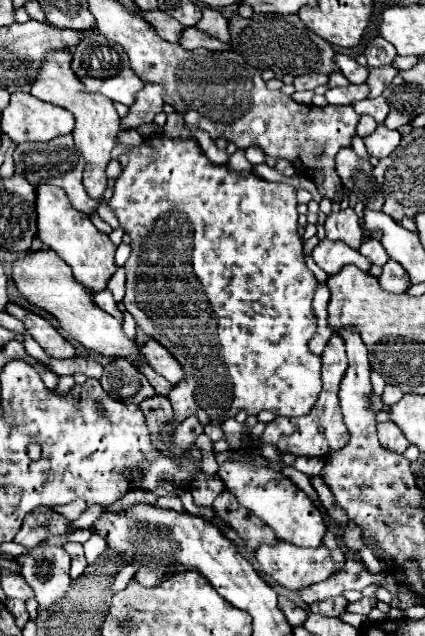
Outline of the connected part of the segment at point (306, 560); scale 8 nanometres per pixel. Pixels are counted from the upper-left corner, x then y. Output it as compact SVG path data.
M278 540L276 544L260 544L256 550L256 560L262 568L262 572L270 574L278 584L290 588L290 590L300 590L304 586L310 584L318 584L322 580L326 580L334 570L336 570L336 562L332 560L332 554L326 546L318 546L318 548L300 548L292 542L286 540Z

